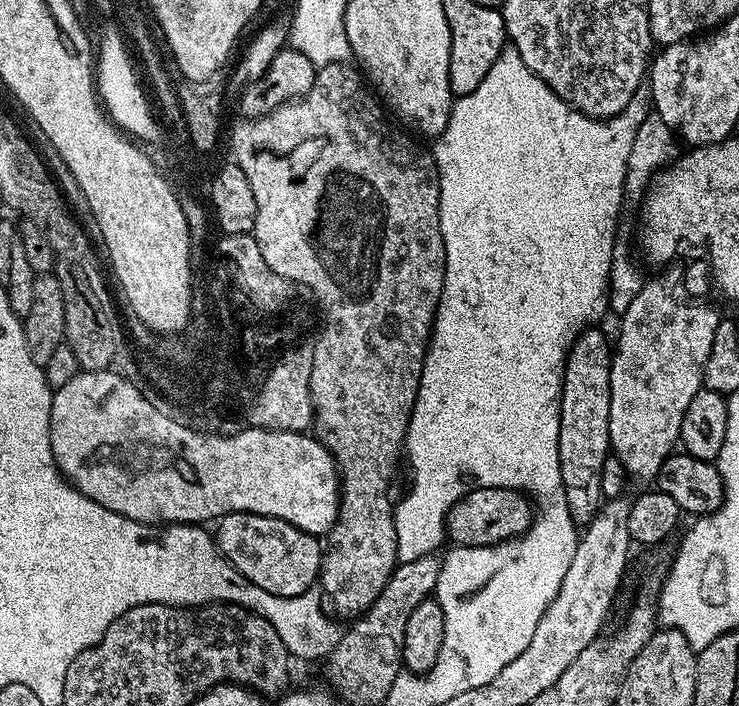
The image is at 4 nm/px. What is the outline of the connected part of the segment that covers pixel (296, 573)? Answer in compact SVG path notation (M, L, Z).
M230 512L219 517L218 525L220 524L220 536L218 535L218 547L221 552L225 553L229 562L235 566L238 572L241 573L247 580L252 580L258 586L262 586L263 590L268 590L271 594L284 595L284 596L300 596L308 588L313 587L317 583L322 567L322 544L316 536L312 535L308 531L296 527L295 525L288 523L285 520L277 519L274 516L260 516L256 512Z

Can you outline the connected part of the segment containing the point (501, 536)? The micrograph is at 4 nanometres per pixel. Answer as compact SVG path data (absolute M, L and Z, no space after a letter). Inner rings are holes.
M473 487L471 490L465 491L463 496L453 499L446 513L446 533L448 532L452 542L460 546L491 546L519 535L521 530L527 529L529 523L529 501L512 488Z

